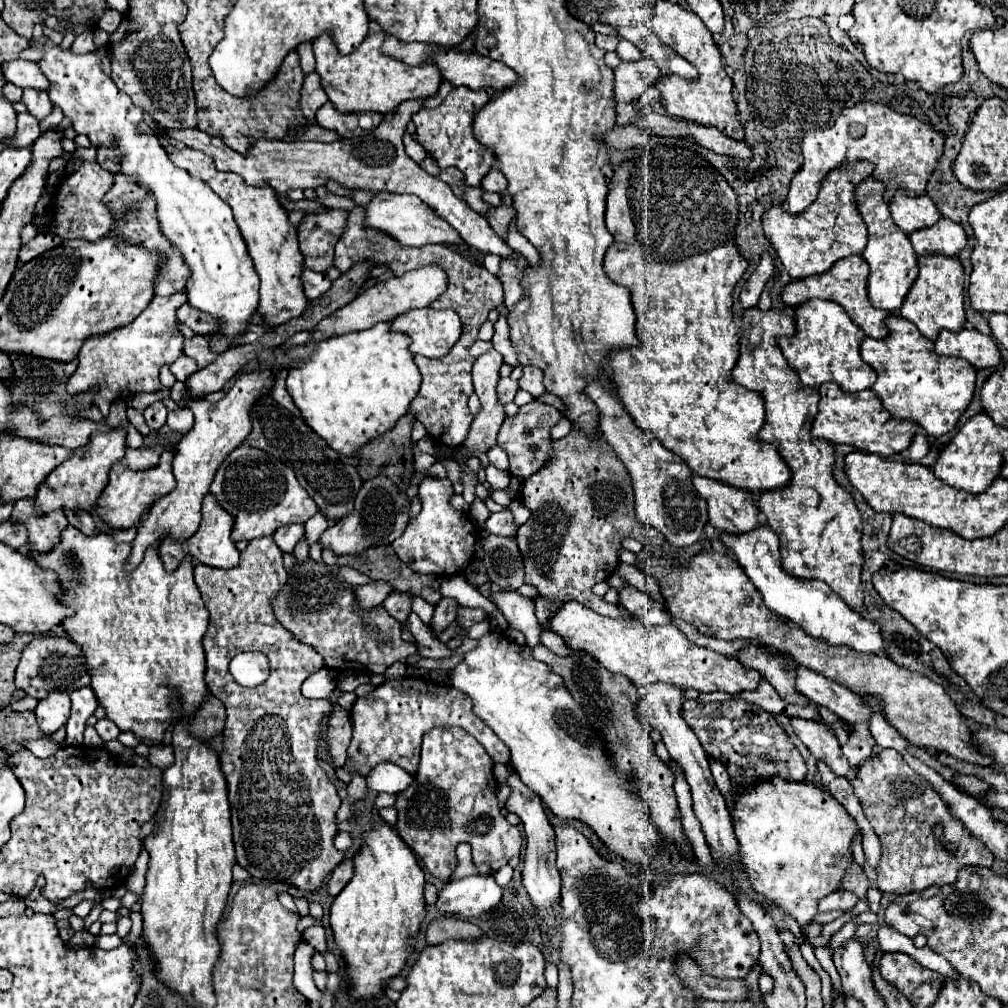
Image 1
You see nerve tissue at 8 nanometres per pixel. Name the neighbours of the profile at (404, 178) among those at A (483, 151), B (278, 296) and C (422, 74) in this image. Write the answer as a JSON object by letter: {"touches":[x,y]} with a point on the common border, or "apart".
{"A":{"touches":[415,112]},"B":{"touches":[230,171]},"C":{"touches":[404,101]}}

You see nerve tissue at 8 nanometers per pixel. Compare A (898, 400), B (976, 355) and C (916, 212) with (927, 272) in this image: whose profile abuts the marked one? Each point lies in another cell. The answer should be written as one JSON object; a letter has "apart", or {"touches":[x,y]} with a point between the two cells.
{"A":{"touches":[916,326]},"B":{"touches":[947,329]},"C":"apart"}

